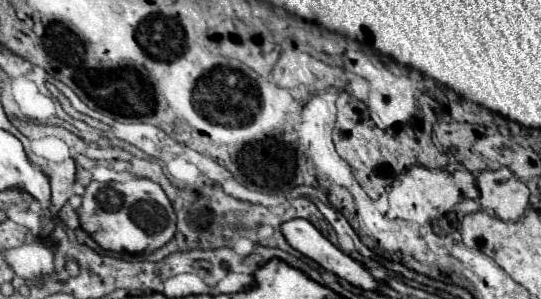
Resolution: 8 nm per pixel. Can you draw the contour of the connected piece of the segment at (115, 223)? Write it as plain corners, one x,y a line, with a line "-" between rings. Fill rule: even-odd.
132,178
126,182
90,182
82,196
82,206
78,208
78,214
80,214
82,228
90,232
92,238
104,250
112,250
112,252
122,252
122,250
132,252
132,254
154,252
162,248
166,242
170,242
176,232
176,216
174,216
174,208
168,196
156,182
146,180
146,178

